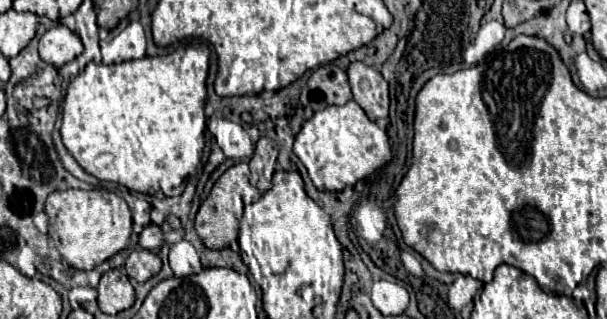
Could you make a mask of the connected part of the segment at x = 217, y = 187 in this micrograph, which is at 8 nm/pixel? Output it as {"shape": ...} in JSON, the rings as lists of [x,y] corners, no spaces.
{"shape":[[[241,162],[230,171],[226,171],[212,187],[212,191],[206,201],[200,205],[200,211],[194,219],[196,223],[196,233],[200,235],[200,239],[204,241],[204,245],[208,249],[224,249],[230,248],[235,252],[239,251],[238,234],[239,222],[243,215],[246,201],[255,202],[261,194],[249,181],[250,169],[246,162]]]}

